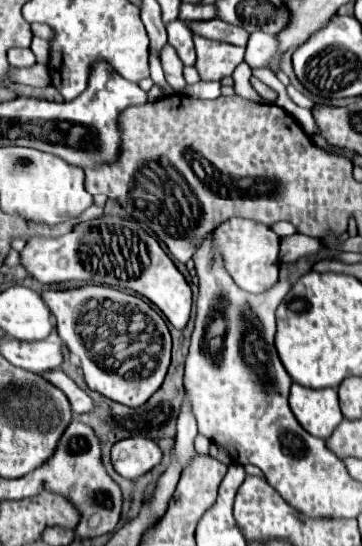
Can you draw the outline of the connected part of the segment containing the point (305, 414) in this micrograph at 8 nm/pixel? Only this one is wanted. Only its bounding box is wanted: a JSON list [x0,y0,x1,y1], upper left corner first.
[289,383,343,439]

